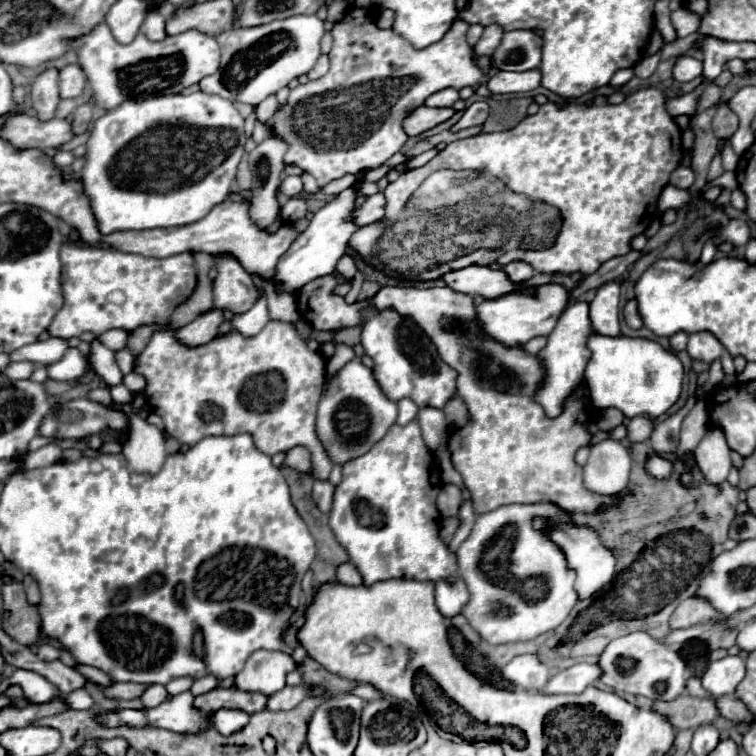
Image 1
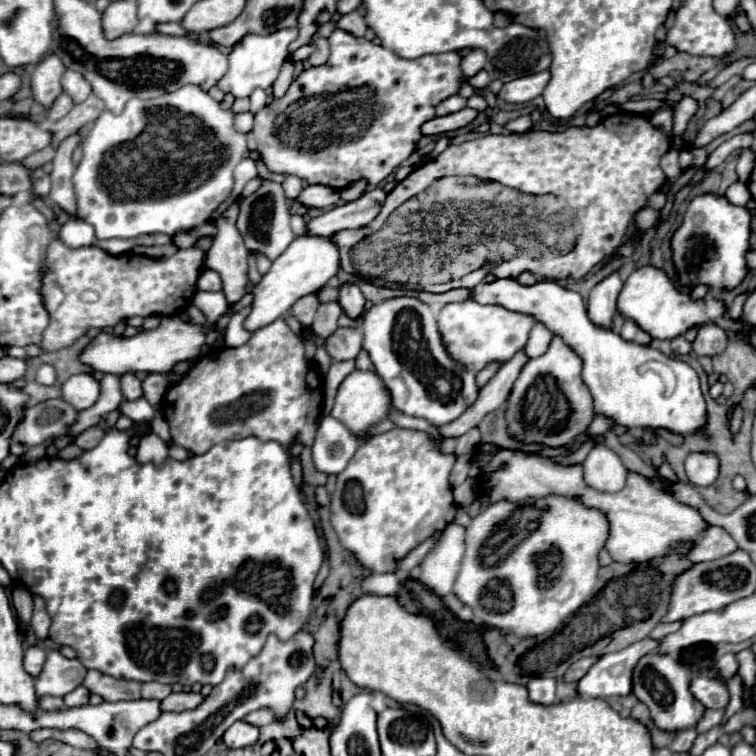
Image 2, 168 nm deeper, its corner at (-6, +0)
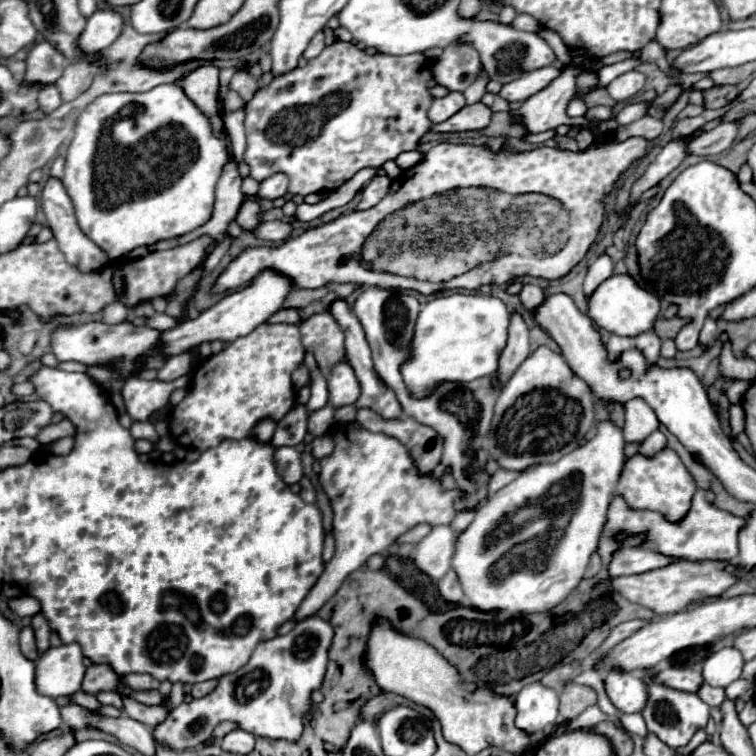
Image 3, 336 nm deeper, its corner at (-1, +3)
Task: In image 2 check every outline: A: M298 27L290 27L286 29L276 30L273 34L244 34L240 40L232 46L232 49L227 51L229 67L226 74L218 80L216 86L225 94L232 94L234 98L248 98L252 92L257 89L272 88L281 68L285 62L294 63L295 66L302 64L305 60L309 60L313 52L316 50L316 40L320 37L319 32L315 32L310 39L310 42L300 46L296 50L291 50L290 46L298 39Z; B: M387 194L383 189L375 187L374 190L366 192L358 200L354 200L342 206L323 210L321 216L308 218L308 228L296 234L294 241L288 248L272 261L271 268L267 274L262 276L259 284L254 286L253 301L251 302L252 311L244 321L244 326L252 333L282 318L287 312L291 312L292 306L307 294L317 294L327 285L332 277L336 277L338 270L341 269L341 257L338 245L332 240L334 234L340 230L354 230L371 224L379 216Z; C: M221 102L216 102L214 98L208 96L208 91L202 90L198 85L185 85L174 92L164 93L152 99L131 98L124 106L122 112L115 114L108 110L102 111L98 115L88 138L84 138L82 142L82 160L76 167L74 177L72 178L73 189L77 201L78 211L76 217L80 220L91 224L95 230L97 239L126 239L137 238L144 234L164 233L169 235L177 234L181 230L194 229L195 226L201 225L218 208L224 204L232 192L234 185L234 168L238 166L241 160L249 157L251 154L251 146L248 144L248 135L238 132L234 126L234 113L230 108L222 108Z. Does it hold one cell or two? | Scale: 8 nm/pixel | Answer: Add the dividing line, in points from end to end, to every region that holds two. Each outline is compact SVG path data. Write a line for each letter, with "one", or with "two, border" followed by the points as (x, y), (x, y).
A: one
B: two, border (305, 231), (318, 235), (331, 237)
C: one

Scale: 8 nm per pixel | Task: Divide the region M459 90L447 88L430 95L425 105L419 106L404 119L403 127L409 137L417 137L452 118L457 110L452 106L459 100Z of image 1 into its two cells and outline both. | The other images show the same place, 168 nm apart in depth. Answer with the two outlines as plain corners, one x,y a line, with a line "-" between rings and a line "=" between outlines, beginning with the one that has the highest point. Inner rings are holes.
453,88
440,90
440,92
436,92
430,95
425,100
425,106
429,106
432,108
452,107
455,105
457,100
459,100
458,92
459,90
455,90
=
425,105
419,106
410,113
410,116
404,119
403,127
409,137
417,137
423,132
446,122
456,112
457,110
452,107
432,108

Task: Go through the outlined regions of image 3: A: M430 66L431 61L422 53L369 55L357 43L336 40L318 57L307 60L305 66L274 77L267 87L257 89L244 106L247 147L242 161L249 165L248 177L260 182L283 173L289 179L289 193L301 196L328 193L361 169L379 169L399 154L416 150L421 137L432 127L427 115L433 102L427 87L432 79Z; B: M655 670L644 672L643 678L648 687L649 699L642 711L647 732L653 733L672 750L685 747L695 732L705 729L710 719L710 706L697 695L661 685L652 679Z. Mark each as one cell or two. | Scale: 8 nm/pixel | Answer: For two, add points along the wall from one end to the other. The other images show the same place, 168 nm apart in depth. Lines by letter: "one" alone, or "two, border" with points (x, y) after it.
A: one
B: one

